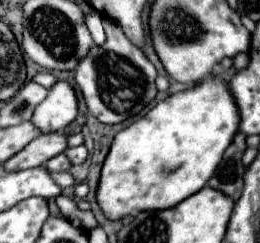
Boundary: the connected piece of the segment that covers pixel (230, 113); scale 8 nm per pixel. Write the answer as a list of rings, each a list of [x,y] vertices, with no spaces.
[[[208,76],[196,86],[176,92],[168,96],[166,100],[158,102],[144,118],[120,130],[112,142],[112,148],[104,160],[102,178],[96,192],[96,198],[104,216],[110,220],[118,220],[142,210],[172,208],[184,198],[196,194],[208,184],[210,176],[222,162],[222,156],[226,148],[232,144],[238,130],[240,130],[238,104],[228,84],[218,76]]]

